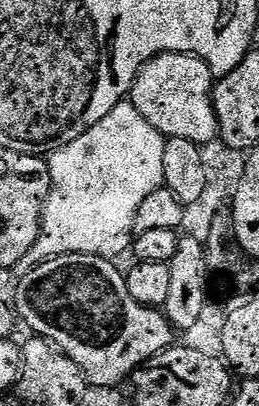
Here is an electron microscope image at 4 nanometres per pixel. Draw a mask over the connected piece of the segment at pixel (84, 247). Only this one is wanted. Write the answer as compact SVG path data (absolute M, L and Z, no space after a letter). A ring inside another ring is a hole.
M123 102L92 130L80 134L76 142L68 142L59 152L49 157L50 165L50 197L47 198L42 211L42 231L34 245L32 260L34 264L43 264L54 256L63 256L79 252L89 256L105 256L118 258L122 251L129 249L134 232L136 210L140 210L140 202L152 194L152 190L163 187L164 178L164 146L167 137L161 136L146 121L144 114L136 110L132 102Z

